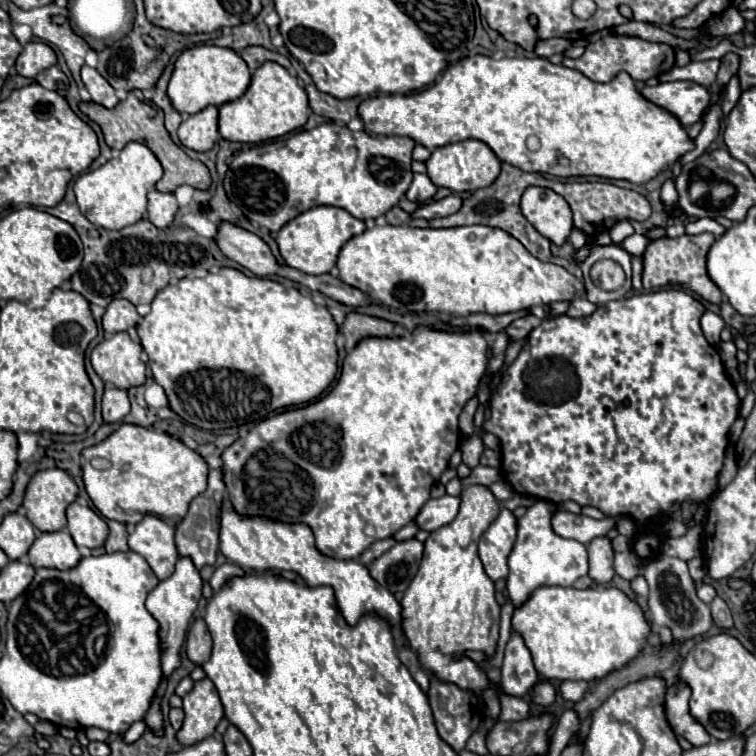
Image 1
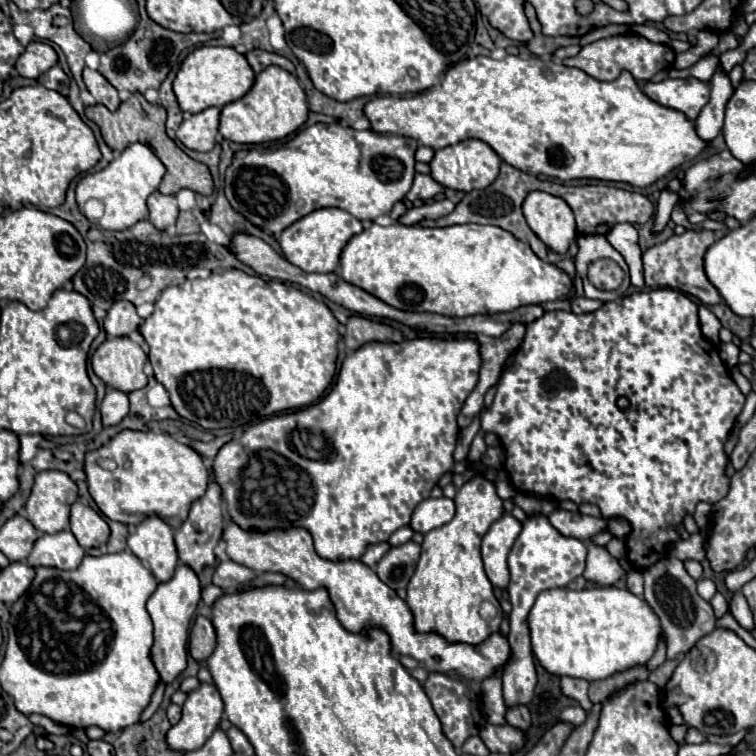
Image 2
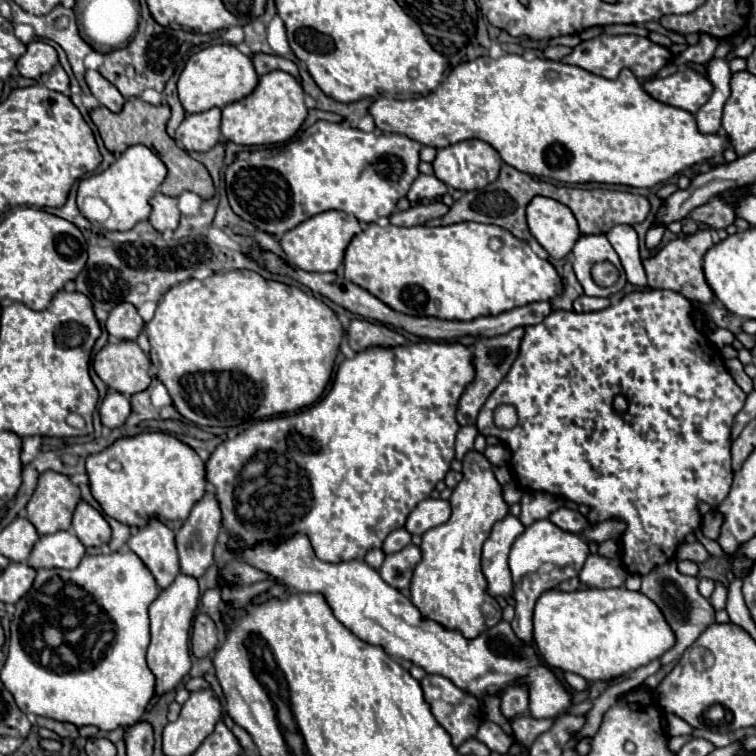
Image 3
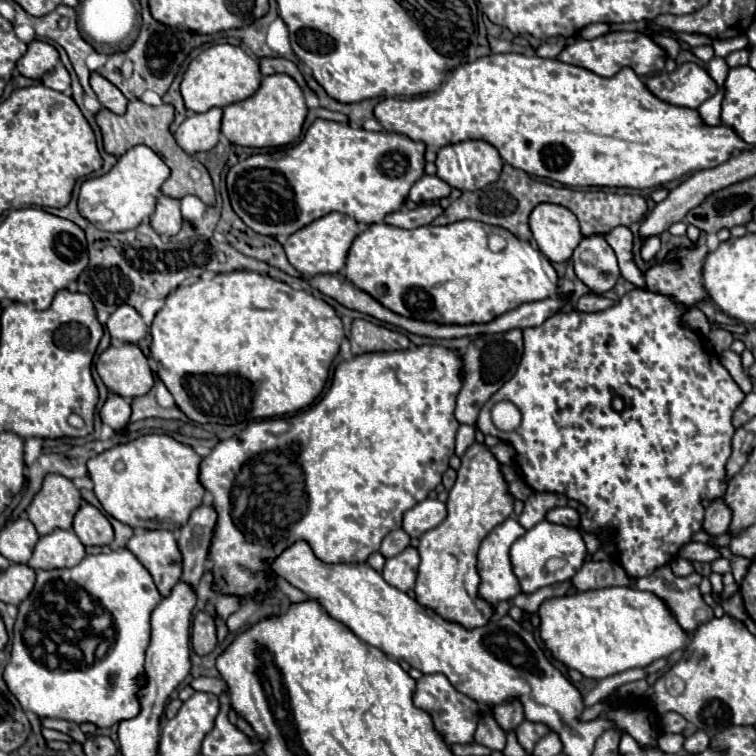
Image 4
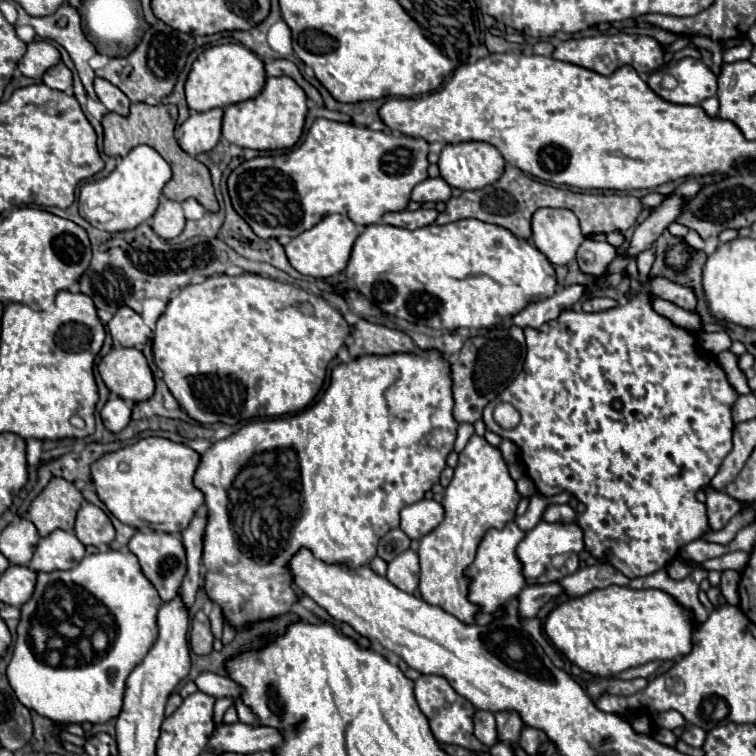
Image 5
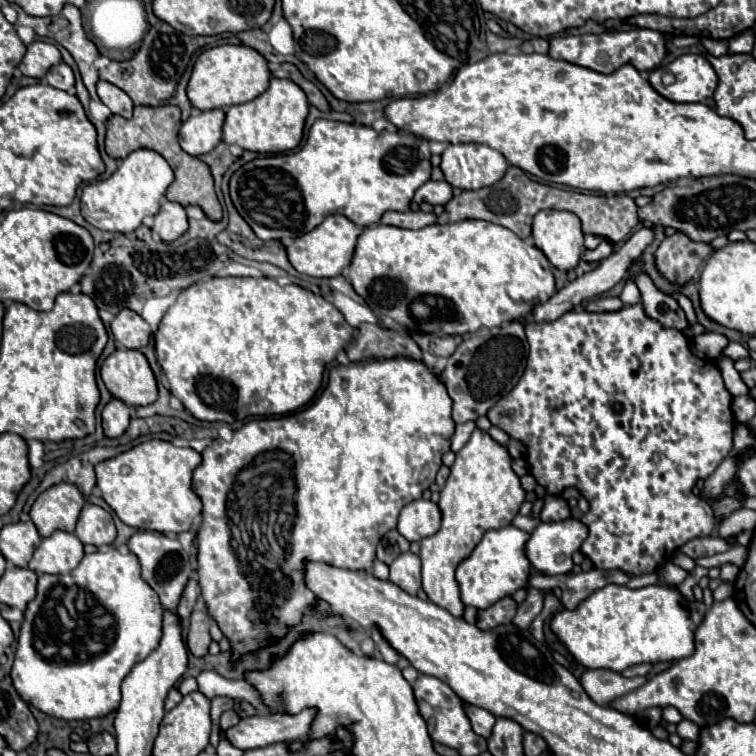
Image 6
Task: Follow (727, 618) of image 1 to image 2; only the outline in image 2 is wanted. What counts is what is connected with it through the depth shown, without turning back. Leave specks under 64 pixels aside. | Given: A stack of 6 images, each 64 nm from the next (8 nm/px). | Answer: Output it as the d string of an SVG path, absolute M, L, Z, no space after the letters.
M716 592L716 596L710 600L710 604L712 604L712 608L714 608L716 618L720 618L720 616L724 616L724 614L728 612L728 602L726 602L726 598L724 598L720 592Z

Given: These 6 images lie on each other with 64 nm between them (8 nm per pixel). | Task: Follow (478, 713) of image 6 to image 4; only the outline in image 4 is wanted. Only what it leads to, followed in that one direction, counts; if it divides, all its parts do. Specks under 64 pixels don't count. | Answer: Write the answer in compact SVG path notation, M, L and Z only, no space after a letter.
M484 714L478 722L474 740L490 750L504 750L506 746L506 734L502 732L502 728L496 724L492 714Z

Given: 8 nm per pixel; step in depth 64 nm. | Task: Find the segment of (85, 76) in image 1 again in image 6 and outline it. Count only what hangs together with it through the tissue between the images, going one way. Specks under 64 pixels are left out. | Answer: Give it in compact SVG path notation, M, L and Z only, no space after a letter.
M100 80L100 82L98 82L98 96L100 96L100 100L102 100L114 114L118 114L118 116L122 116L122 118L132 118L134 102L130 100L130 96L128 96L124 90L116 88L116 86L110 84L110 82Z

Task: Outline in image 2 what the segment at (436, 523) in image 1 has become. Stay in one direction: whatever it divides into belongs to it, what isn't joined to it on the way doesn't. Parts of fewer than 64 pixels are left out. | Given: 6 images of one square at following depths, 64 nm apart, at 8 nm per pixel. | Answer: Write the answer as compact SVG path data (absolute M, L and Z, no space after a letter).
M428 498L424 502L420 502L412 514L410 520L410 528L414 532L426 534L432 528L438 528L442 524L448 524L454 518L454 502L450 498Z

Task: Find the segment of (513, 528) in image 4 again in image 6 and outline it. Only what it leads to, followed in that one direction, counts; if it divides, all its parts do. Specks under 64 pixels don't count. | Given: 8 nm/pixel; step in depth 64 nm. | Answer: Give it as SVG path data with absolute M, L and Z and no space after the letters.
M504 526L500 530L490 530L484 534L480 544L464 558L456 568L456 582L460 588L460 600L464 606L488 608L504 596L512 596L518 588L528 584L530 564L524 556L524 544L528 542L528 532L518 530L516 526Z

